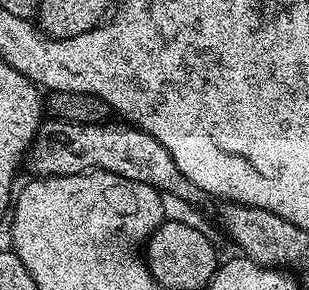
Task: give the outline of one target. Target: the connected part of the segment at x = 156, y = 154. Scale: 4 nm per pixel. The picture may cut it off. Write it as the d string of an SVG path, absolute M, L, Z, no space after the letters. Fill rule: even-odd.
M54 118L43 123L26 153L25 167L31 168L38 178L56 176L75 176L81 172L111 172L120 178L152 186L157 192L176 194L189 204L197 205L200 199L198 188L180 174L180 166L172 162L168 150L144 130L126 122L107 122L104 124L73 124Z

